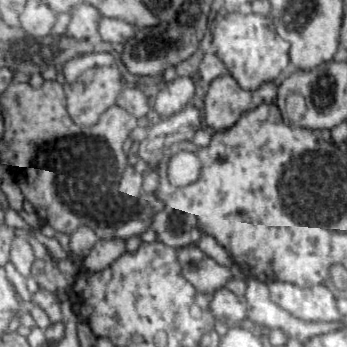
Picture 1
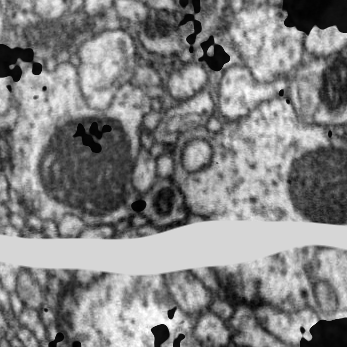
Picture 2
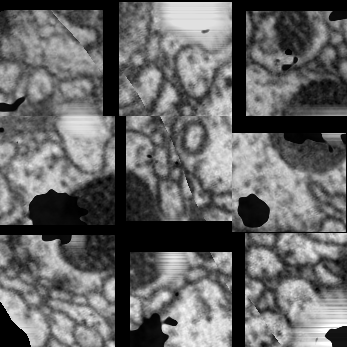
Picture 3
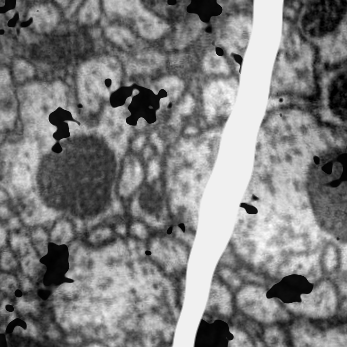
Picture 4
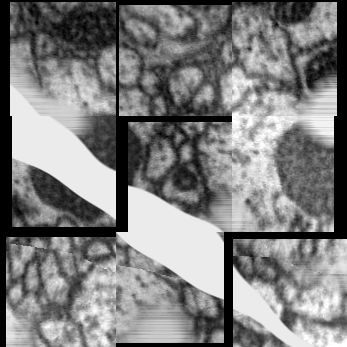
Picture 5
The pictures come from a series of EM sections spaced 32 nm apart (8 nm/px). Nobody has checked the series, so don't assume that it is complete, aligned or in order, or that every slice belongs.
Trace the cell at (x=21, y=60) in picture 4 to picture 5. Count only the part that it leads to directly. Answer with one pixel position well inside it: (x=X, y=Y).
(x=44, y=45)

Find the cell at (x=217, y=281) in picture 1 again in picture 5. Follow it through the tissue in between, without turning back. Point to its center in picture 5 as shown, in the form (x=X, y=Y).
(x=143, y=261)

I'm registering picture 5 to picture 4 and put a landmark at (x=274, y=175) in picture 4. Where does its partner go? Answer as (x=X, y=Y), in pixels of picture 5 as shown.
(x=245, y=148)

